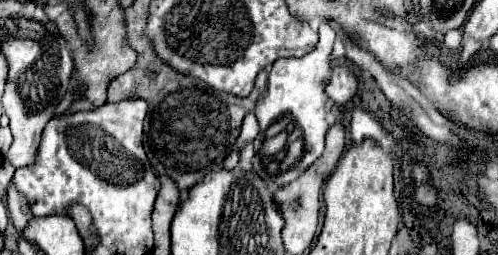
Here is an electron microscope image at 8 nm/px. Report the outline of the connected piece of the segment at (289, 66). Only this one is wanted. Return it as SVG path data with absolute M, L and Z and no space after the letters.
M320 25L318 27L318 33L320 33L320 41L316 45L316 49L300 59L296 57L290 57L290 59L278 59L272 69L270 69L270 75L268 75L268 91L262 95L262 99L258 99L256 107L254 107L254 113L256 113L256 119L258 119L258 125L260 125L260 133L258 137L254 139L254 149L256 153L260 151L262 143L264 143L264 133L266 129L282 119L282 117L290 117L292 123L302 129L302 139L304 139L304 155L302 159L292 167L288 169L286 173L280 173L280 175L270 175L266 173L266 169L262 167L260 159L256 157L256 163L254 163L254 171L266 181L270 183L272 187L284 187L286 183L292 183L294 179L298 179L306 167L310 167L324 151L324 137L326 137L326 131L328 131L328 123L326 123L326 93L324 93L324 87L328 83L328 77L330 77L330 53L332 53L332 45L334 45L334 39L336 39L336 33L330 25Z

